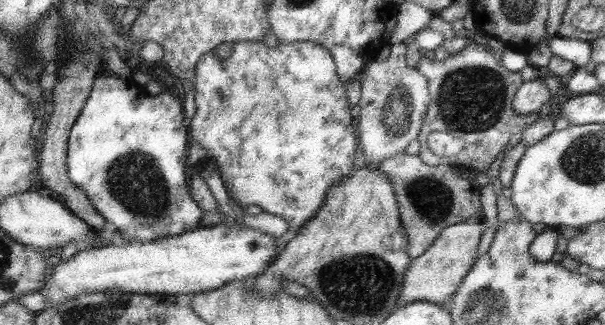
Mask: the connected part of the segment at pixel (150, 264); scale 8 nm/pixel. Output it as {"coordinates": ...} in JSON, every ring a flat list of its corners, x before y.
{"coordinates":[[221,223,208,227,199,227,179,235,155,239,151,242,124,242,119,247,107,247,104,243,97,248,79,250,69,260,65,260,46,273,39,290,45,290,46,308,54,308,57,303,77,294,120,289,124,292,147,294,167,293,200,293,217,289,230,281,254,279,270,263,275,253,275,238,247,229,247,227,225,226]]}

